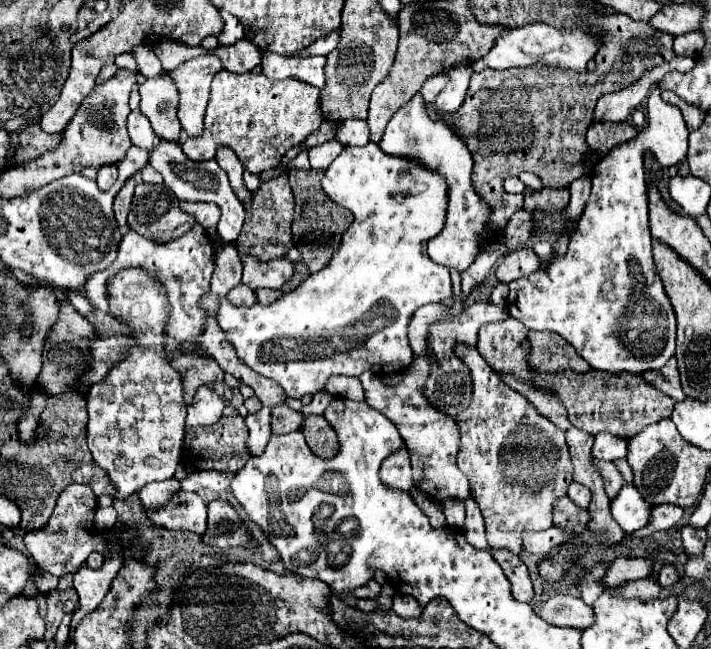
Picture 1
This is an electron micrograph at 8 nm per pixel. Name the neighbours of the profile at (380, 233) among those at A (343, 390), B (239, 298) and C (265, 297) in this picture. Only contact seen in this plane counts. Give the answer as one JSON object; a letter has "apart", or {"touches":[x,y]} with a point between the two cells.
{"A":{"touches":[339,374]},"B":{"touches":[238,306]},"C":{"touches":[270,303]}}

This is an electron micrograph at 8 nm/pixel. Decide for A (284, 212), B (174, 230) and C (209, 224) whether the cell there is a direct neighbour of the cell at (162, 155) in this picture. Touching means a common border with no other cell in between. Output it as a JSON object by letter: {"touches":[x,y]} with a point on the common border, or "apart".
{"A":{"touches":[243,221]},"B":{"touches":[171,191]},"C":{"touches":[217,228]}}

